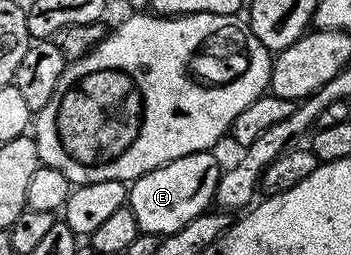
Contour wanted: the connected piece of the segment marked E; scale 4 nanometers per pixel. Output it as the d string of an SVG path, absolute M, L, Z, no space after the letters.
M214 152L190 153L181 159L173 159L137 180L130 182L127 205L137 215L140 233L166 235L181 231L185 223L197 219L197 215L212 208L221 176L221 164Z

